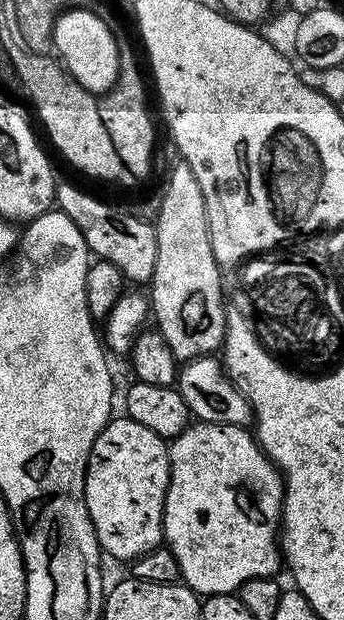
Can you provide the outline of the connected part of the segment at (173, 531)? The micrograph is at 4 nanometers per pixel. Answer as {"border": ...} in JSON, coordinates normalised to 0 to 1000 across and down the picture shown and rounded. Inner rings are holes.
{"border":[[[561,679],[497,710],[488,723],[491,787],[474,869],[517,906],[535,945],[558,947],[584,963],[674,960],[741,931],[802,929],[823,915],[811,852],[828,774],[744,706],[709,689]]]}

